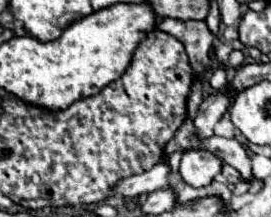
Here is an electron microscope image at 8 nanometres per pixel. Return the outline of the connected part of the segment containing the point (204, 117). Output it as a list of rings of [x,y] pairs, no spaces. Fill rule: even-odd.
[[[213,93],[207,99],[203,99],[203,103],[199,107],[199,113],[193,119],[195,135],[199,139],[213,137],[213,127],[223,117],[227,107],[229,107],[229,97],[225,93]]]

